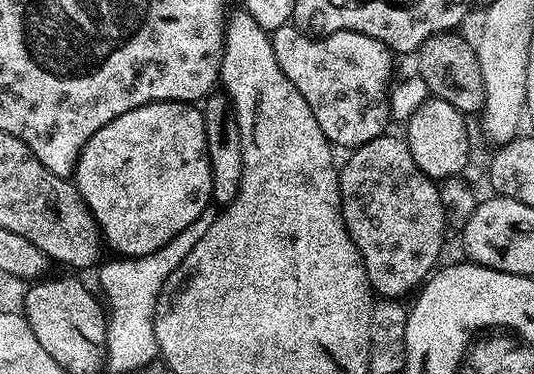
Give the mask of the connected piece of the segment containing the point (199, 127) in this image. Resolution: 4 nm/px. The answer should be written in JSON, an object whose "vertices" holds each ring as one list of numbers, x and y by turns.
{"vertices":[[149,103,148,105,140,105,140,109,132,109,120,117,116,117,116,121,108,121,108,125,104,125,104,129,100,129,96,133,92,133,92,137,84,145,84,149,78,158,78,166,74,168,72,179,78,188,78,192,82,195,82,200,88,205,88,209,94,214,95,221,98,222,98,229,102,233,105,246,109,250,111,247,115,256,133,257,135,255,156,253,156,249,168,245,168,241,172,241,172,237,176,237,176,233,188,229,188,225,192,225,192,221,196,221,196,217,200,217,200,213,204,213,211,206,212,173,208,161,206,122,202,113,203,108,193,103]]}

